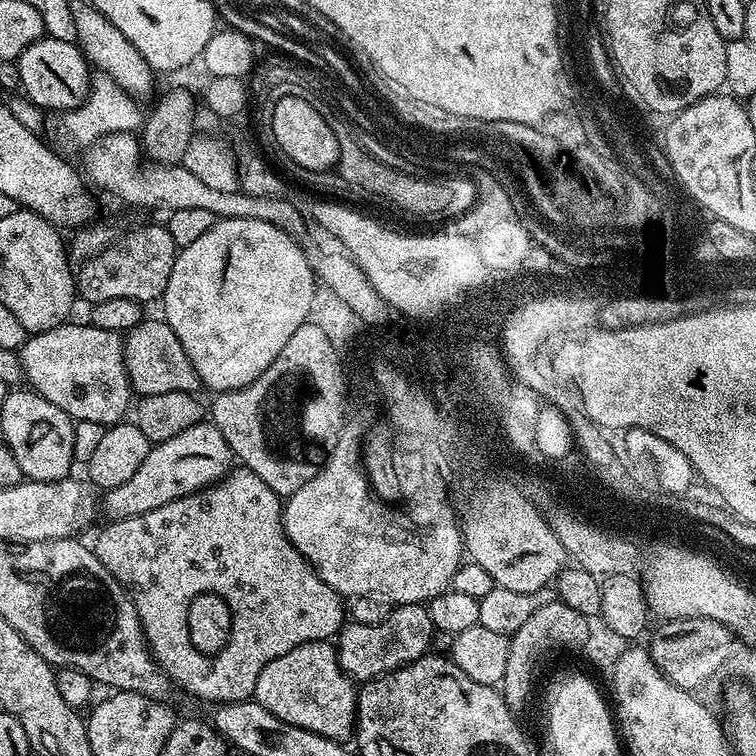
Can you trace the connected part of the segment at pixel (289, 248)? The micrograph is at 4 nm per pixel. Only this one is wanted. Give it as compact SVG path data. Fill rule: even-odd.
M230 217L228 219L217 219L215 226L206 230L206 234L202 234L202 238L197 238L194 242L190 242L190 246L177 251L174 270L170 270L170 282L166 286L162 297L162 305L164 304L162 316L172 327L174 334L178 334L178 342L182 342L190 362L200 374L201 381L207 387L209 384L214 390L213 393L219 394L229 392L235 388L247 388L249 384L253 384L271 366L274 358L278 358L278 354L282 354L282 350L286 346L286 342L290 342L294 330L298 330L302 326L309 301L318 291L318 279L313 269L313 261L284 232L286 231L283 227L254 218Z

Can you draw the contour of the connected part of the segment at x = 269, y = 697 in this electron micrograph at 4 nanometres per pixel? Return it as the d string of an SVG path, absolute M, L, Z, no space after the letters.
M315 640L306 642L286 654L282 658L274 658L266 666L262 666L262 674L258 674L256 683L255 701L274 718L286 722L290 726L298 726L302 730L310 730L319 736L325 736L327 740L347 741L353 735L356 723L356 697L357 685L340 669L340 663L336 657L336 649L329 641Z

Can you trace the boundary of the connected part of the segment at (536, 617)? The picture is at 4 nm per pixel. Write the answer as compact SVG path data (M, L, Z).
M555 600L540 606L520 628L511 635L508 649L510 655L507 659L507 674L500 683L500 693L508 707L514 712L525 704L532 684L532 672L536 662L550 650L581 651L588 631L588 617L568 607L561 600Z

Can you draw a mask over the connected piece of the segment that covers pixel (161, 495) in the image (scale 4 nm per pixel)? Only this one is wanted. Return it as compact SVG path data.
M211 422L190 426L190 430L182 430L182 434L174 434L174 438L153 446L138 474L134 474L130 482L111 489L108 512L112 518L140 516L158 506L183 500L185 496L203 493L233 471L232 460L234 461L232 445L220 428Z

